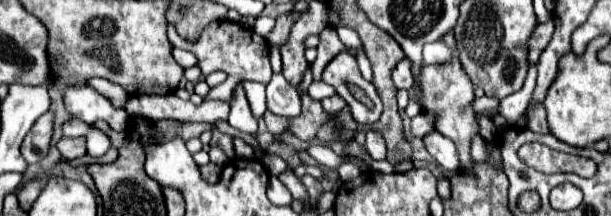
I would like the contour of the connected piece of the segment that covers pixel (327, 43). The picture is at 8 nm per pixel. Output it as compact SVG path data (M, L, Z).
M332 26L324 28L324 30L320 32L318 58L316 58L314 64L312 64L312 78L314 78L314 80L320 80L322 70L326 68L326 64L328 64L338 52L342 52L342 50L348 50L348 48L340 42L340 38L338 38L338 34L336 34L336 28L332 28Z

